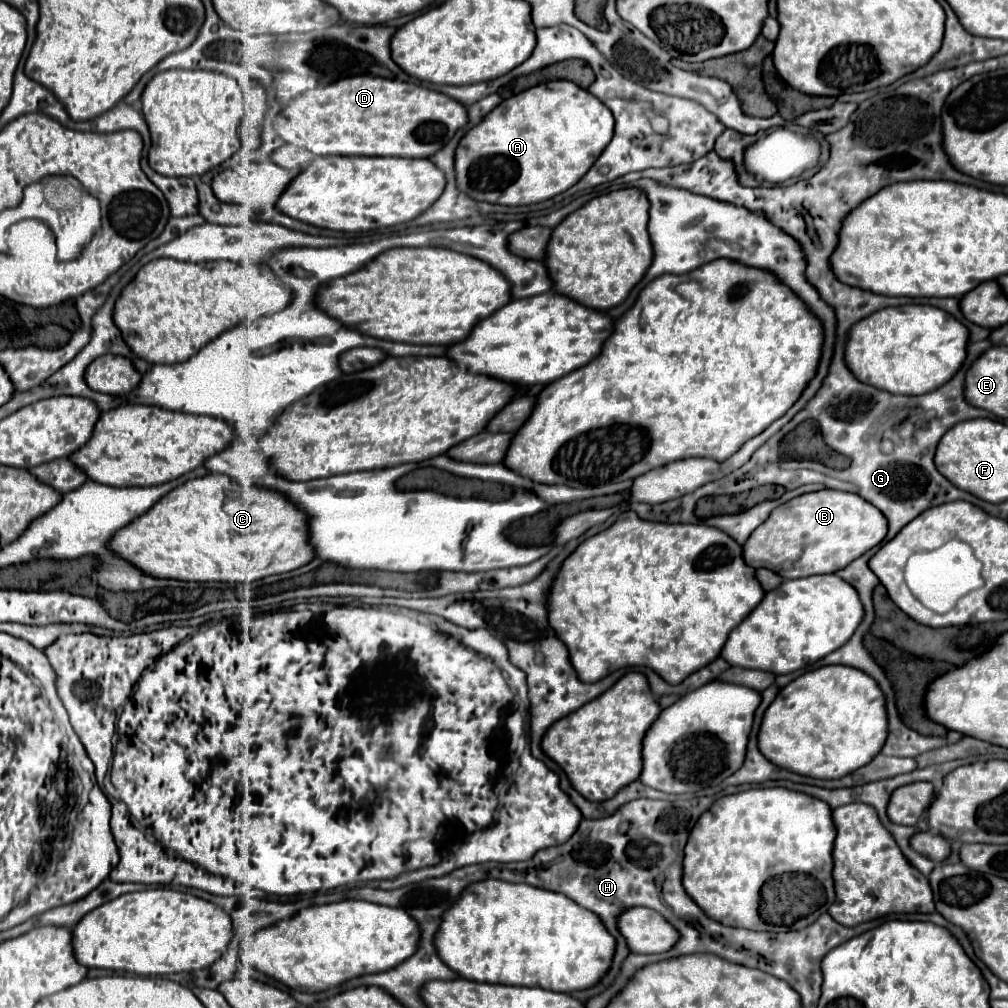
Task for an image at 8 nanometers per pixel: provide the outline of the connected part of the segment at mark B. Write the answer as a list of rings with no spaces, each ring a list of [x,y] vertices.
[[[822,489],[816,493],[806,493],[790,499],[788,503],[776,507],[770,517],[750,535],[744,545],[744,561],[754,567],[766,567],[778,573],[782,579],[798,579],[818,573],[832,573],[848,565],[850,561],[864,555],[868,549],[876,547],[888,533],[888,521],[884,521],[884,513],[874,505],[868,505],[860,495],[836,489]]]

